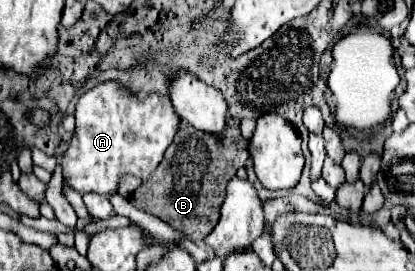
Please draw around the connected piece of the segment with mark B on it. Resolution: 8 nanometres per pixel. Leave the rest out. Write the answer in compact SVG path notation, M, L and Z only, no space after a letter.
M226 121L220 135L204 133L194 127L182 127L176 135L176 145L170 145L164 153L158 169L132 193L130 201L134 207L160 217L170 227L182 231L188 239L200 243L210 229L218 223L218 213L224 201L226 185L236 175L240 165L246 165L250 151L238 127Z

